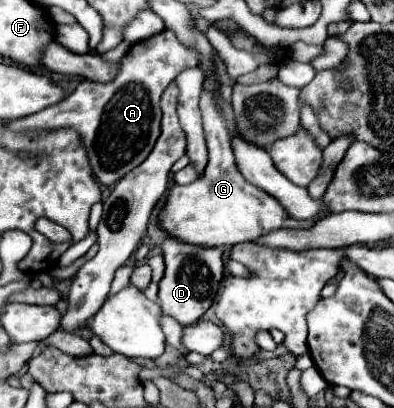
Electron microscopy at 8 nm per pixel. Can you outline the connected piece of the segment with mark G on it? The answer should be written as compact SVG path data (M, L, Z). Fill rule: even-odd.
M202 92L200 110L206 132L208 164L204 174L200 174L200 178L196 178L192 184L174 186L170 190L168 202L160 214L162 230L176 236L178 240L188 240L190 244L232 246L236 242L256 240L278 228L308 228L310 220L290 220L288 212L276 198L244 180L236 168L232 144L228 144L228 132L224 132L224 120L220 120L220 112L212 108L208 92Z

